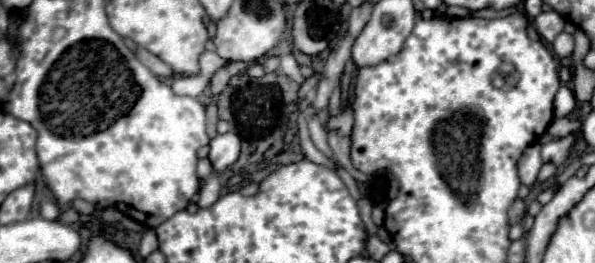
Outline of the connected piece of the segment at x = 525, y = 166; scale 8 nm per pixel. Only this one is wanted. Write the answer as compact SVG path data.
M534 143L534 145L530 145L530 147L522 153L522 157L520 157L520 161L518 161L518 175L520 175L520 181L522 181L524 185L534 185L540 167L542 167L540 145Z

